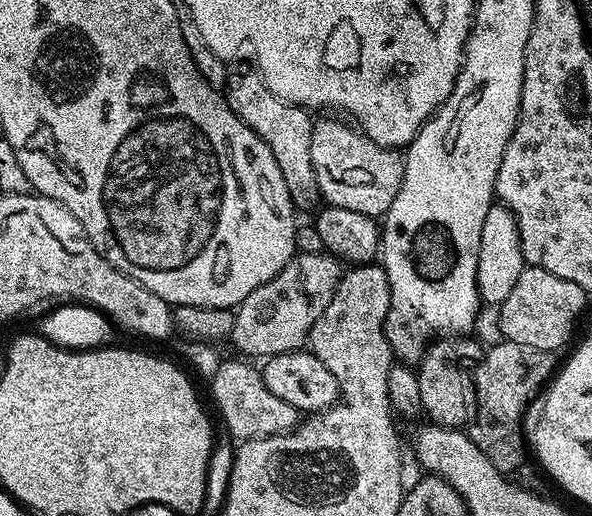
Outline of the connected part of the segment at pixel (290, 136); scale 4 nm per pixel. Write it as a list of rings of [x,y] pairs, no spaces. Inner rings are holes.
[[[257,71],[231,72],[226,79],[224,96],[228,107],[272,151],[280,175],[284,175],[284,187],[288,187],[290,202],[295,210],[319,208],[322,192],[316,183],[316,171],[312,171],[312,127],[315,118],[300,105],[289,105],[284,99],[272,95]]]

